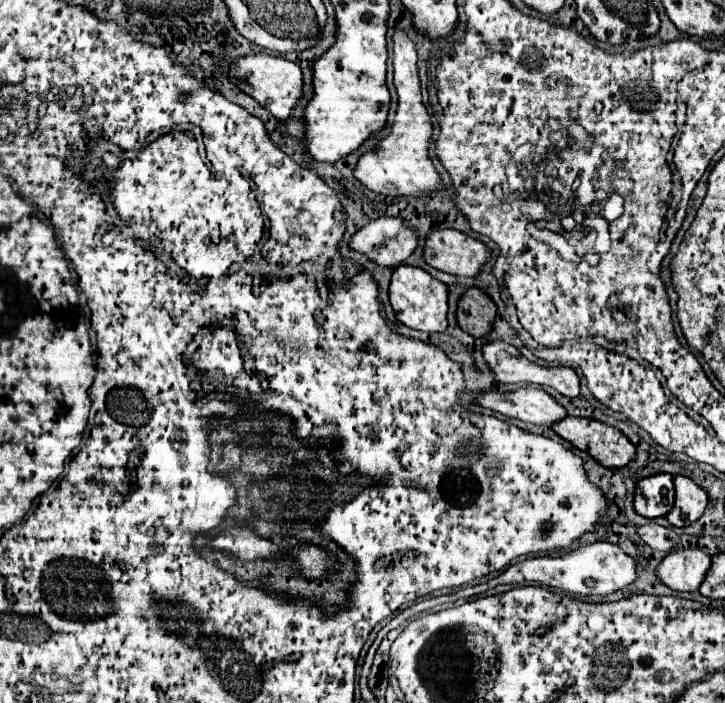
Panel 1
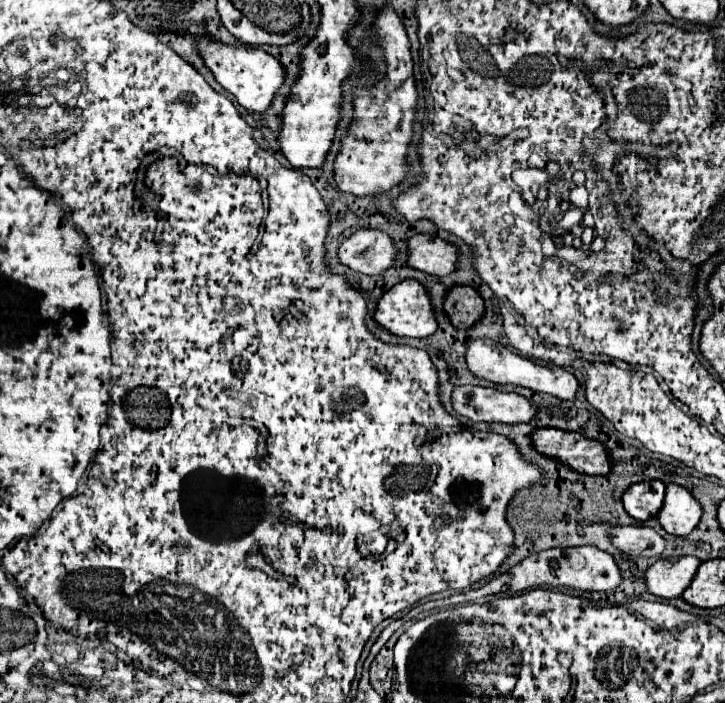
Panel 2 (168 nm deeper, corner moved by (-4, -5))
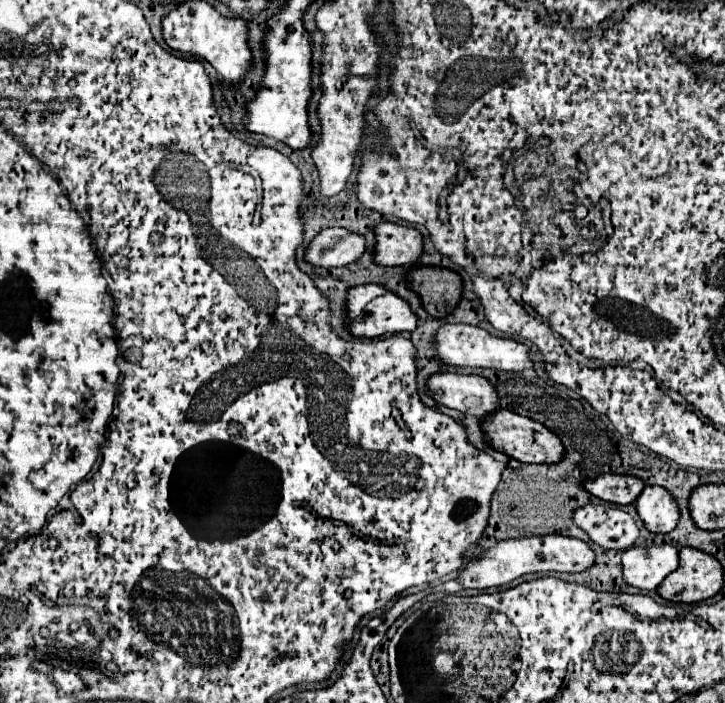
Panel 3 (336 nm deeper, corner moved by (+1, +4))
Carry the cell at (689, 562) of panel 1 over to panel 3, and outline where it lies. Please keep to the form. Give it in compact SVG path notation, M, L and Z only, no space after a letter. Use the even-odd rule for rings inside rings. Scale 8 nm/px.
M630 547L622 553L622 577L628 585L652 591L678 567L678 547Z

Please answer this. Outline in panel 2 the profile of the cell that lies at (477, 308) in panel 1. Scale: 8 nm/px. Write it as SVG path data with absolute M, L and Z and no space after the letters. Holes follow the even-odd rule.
M453 286L445 298L445 312L451 324L459 330L471 328L485 314L485 304L479 292L471 286Z

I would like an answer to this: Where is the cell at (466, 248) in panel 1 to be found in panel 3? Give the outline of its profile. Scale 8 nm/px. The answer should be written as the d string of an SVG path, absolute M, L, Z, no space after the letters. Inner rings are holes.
M380 223L374 227L374 261L382 267L412 265L422 255L422 235L414 227L398 223Z

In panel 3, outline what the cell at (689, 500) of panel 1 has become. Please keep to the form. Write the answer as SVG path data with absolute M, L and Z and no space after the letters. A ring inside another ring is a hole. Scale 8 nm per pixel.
M644 487L634 507L650 533L670 533L678 523L678 505L662 487Z

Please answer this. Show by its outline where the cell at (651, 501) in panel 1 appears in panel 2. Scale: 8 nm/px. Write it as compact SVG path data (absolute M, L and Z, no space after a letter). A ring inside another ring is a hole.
M649 480L629 486L629 490L623 494L623 506L631 518L637 522L651 520L659 514L659 508L663 508L663 494L665 484L661 480Z

